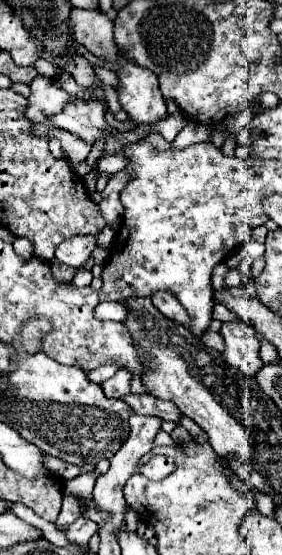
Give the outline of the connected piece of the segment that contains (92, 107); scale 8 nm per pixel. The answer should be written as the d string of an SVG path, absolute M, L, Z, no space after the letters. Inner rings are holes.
M100 85L86 87L86 91L92 91L92 99L82 99L82 97L72 97L70 103L64 105L64 109L58 115L48 117L48 121L54 127L60 127L74 137L86 141L88 145L94 145L96 141L106 143L110 137L114 137L118 131L112 129L106 123L106 91Z

